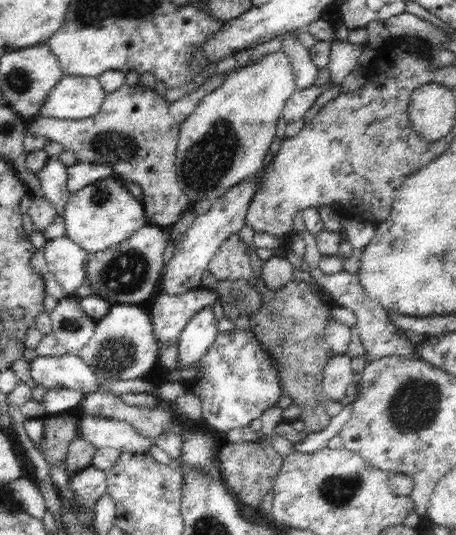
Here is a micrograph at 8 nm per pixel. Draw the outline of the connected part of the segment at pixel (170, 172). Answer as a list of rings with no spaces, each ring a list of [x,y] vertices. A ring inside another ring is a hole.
[[[124,83],[124,85],[116,89],[116,91],[106,94],[98,113],[86,119],[52,119],[50,117],[38,116],[34,119],[26,121],[26,135],[30,134],[38,137],[42,136],[50,141],[60,143],[64,149],[72,151],[78,163],[102,163],[109,165],[111,169],[113,169],[116,178],[119,178],[123,182],[132,181],[132,183],[140,185],[140,188],[142,188],[141,202],[143,203],[145,209],[145,216],[150,223],[155,224],[156,226],[164,225],[166,229],[168,229],[171,225],[174,225],[174,223],[180,219],[180,215],[182,215],[186,209],[191,209],[194,204],[194,201],[190,200],[190,197],[186,195],[186,193],[182,192],[182,187],[178,181],[176,147],[179,131],[180,124],[170,115],[169,103],[157,92],[155,92],[154,89],[150,89],[144,86],[144,84],[141,84],[140,87],[128,87],[128,85]]]

